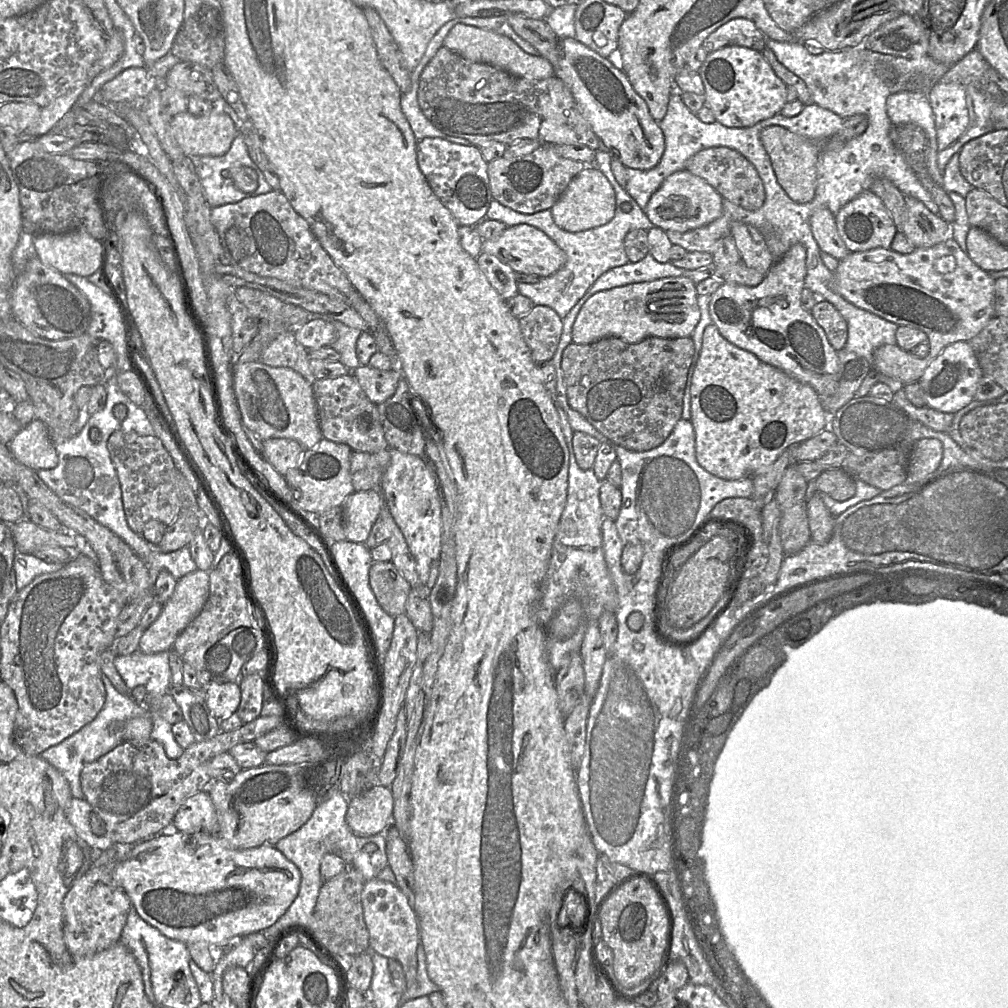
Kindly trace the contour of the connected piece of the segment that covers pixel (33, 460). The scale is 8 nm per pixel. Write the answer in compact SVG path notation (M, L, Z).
M36 418L13 437L9 449L18 462L36 471L54 468L58 464L56 445L50 428Z

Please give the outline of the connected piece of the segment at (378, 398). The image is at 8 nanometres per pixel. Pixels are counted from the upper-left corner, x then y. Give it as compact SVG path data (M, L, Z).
M370 365L358 366L351 371L362 390L375 405L385 402L393 396L398 381L403 376L398 367L383 371Z

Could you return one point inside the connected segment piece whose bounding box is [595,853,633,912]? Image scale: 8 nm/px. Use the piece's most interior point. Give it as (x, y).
(609, 872)

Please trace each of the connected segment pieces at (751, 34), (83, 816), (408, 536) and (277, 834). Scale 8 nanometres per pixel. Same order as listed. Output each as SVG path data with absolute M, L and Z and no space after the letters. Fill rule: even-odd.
M734 18L712 32L702 43L707 53L712 53L725 46L742 46L759 52L766 47L767 38L746 18Z
M85 798L71 799L67 807L67 818L77 836L91 848L105 851L115 844L112 838L106 835L103 823Z
M390 449L390 462L382 474L379 491L397 526L401 530L416 562L416 571L422 583L429 577L433 561L441 551L441 500L439 482L428 463L420 457Z
M265 762L255 768L242 769L229 781L212 780L206 790L216 809L218 835L238 849L274 845L308 821L328 773L327 766L318 762L283 765Z

